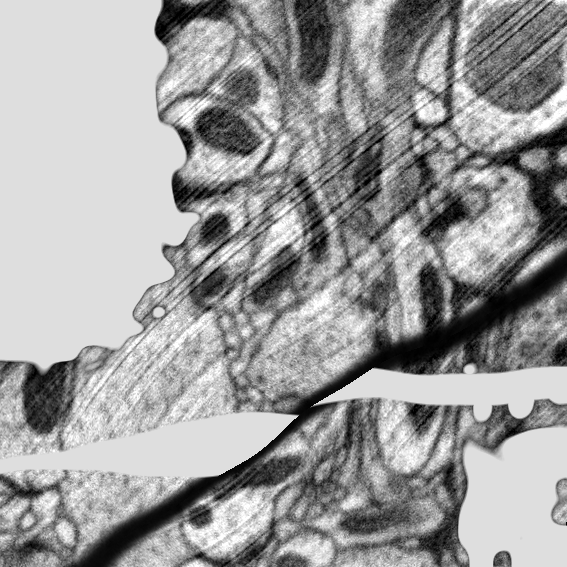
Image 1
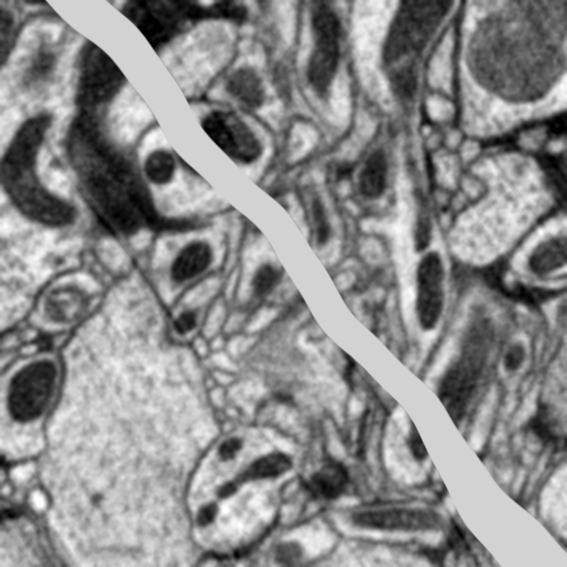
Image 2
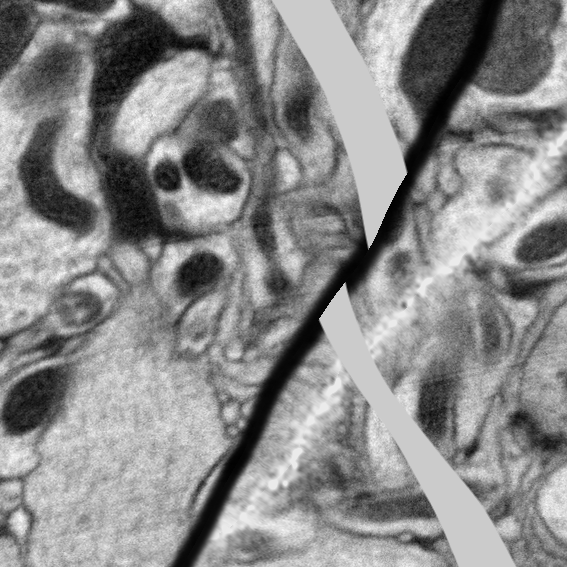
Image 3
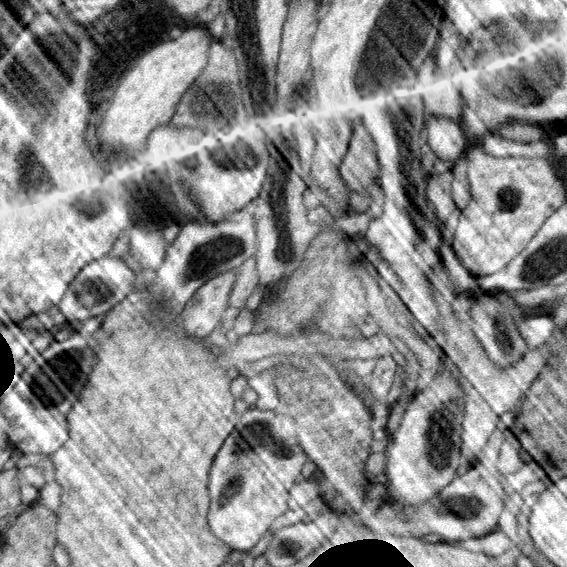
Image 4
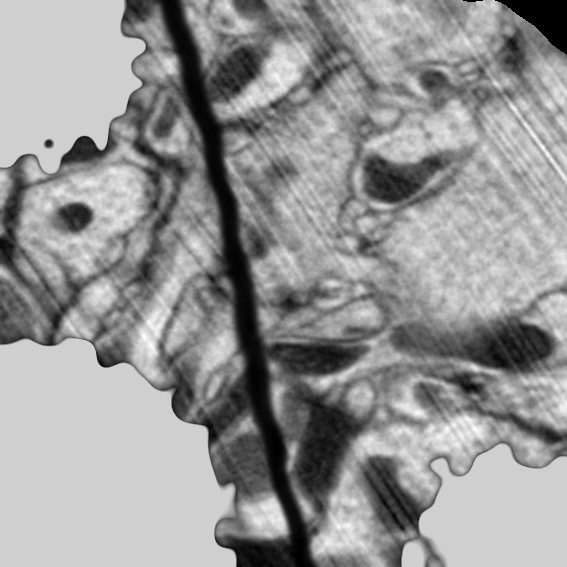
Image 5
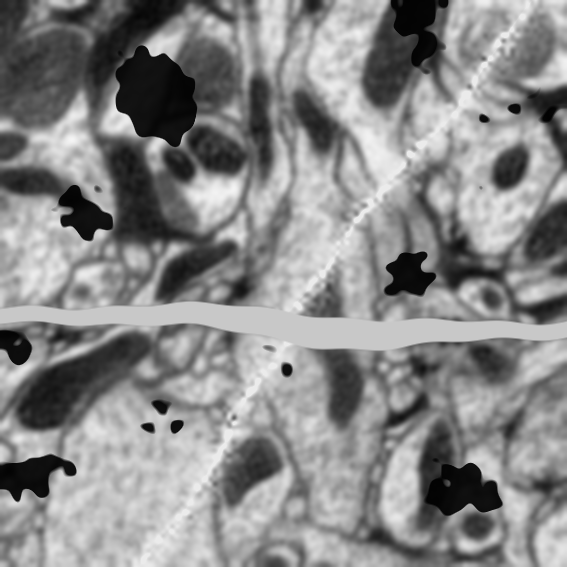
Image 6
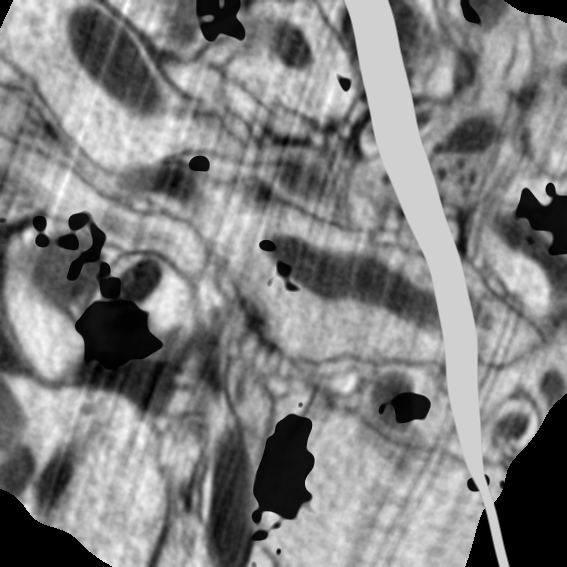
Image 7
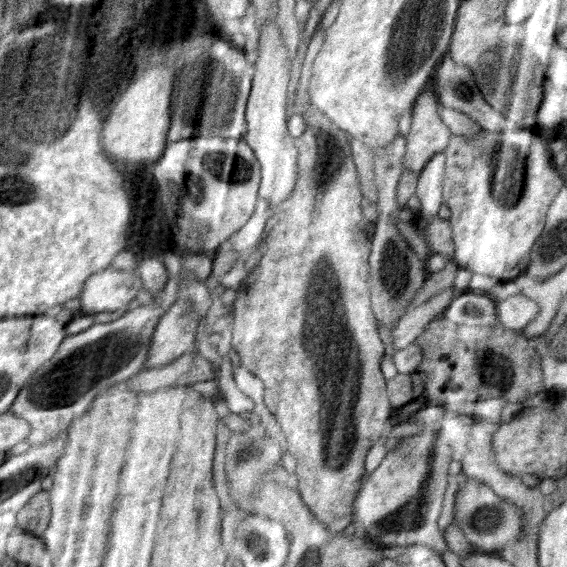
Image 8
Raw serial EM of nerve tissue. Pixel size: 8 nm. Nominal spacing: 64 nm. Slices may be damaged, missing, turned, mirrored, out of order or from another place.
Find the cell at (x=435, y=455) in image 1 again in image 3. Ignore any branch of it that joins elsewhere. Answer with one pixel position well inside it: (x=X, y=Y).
(x=477, y=382)

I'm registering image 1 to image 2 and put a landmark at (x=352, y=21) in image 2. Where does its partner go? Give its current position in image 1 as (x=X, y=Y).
(x=341, y=27)

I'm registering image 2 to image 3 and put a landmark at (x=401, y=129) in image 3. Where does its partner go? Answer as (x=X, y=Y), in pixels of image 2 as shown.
(x=373, y=110)

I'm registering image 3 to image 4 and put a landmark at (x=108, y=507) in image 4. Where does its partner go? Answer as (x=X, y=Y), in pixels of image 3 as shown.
(x=80, y=535)

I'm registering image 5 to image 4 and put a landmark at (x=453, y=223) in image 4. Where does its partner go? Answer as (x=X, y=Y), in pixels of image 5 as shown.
(x=138, y=230)

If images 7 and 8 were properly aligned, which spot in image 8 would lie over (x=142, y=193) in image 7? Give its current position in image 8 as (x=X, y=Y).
(x=305, y=125)

